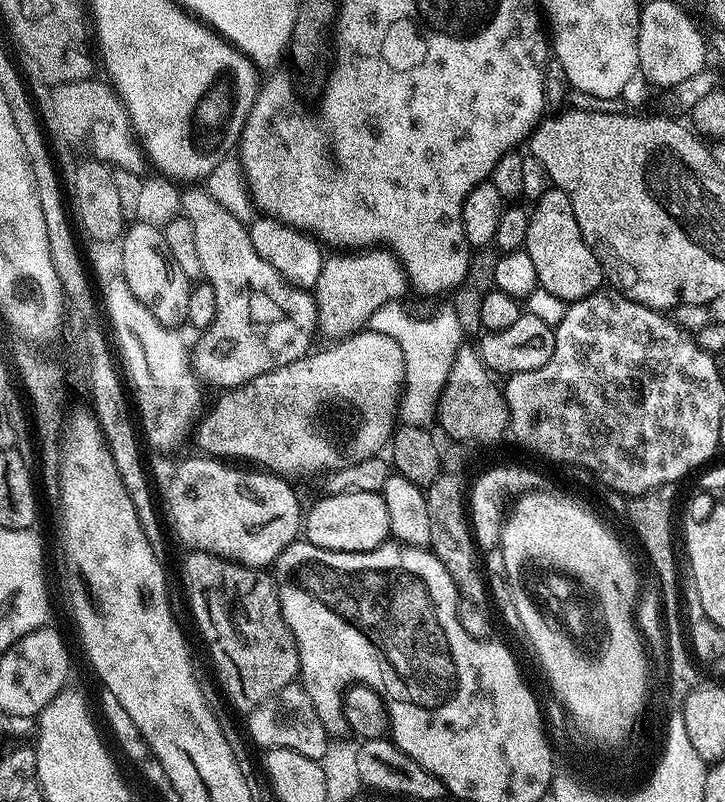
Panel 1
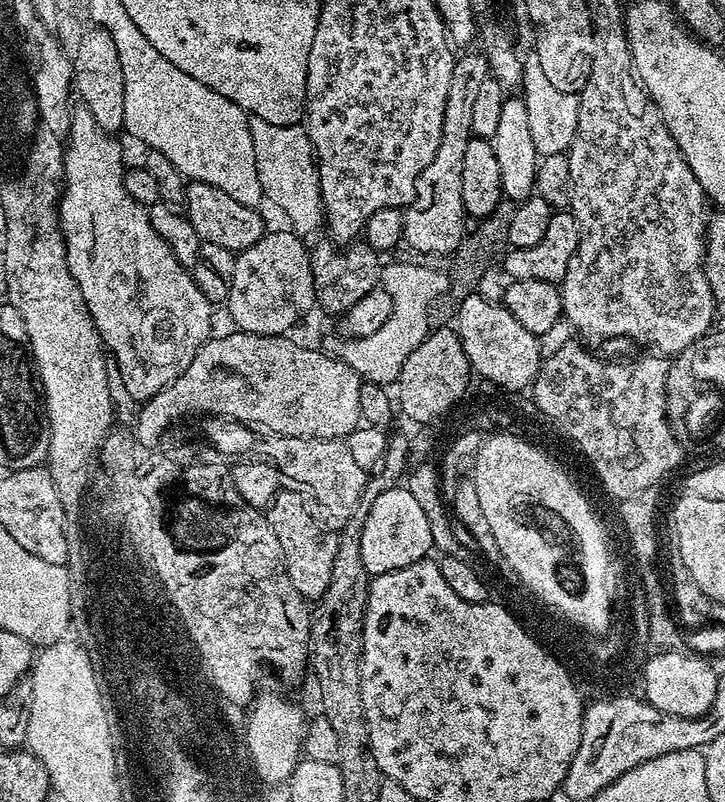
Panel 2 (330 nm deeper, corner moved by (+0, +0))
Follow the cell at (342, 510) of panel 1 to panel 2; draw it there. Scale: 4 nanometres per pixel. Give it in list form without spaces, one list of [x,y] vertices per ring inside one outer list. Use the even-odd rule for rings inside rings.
[[[397,486],[374,498],[360,531],[360,545],[362,566],[366,566],[369,577],[402,570],[402,566],[423,560],[433,551],[430,522],[426,522],[426,513],[422,511],[422,506],[418,506],[414,494],[410,494],[407,487]]]

